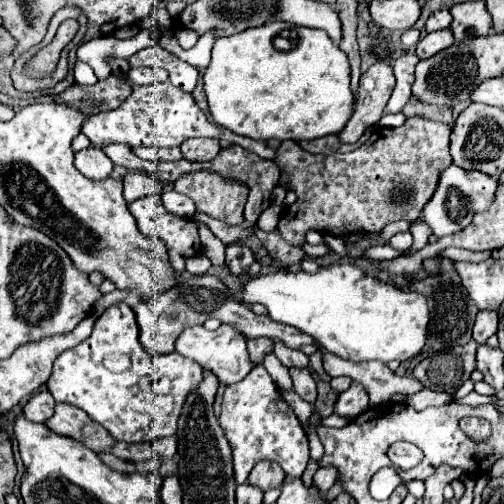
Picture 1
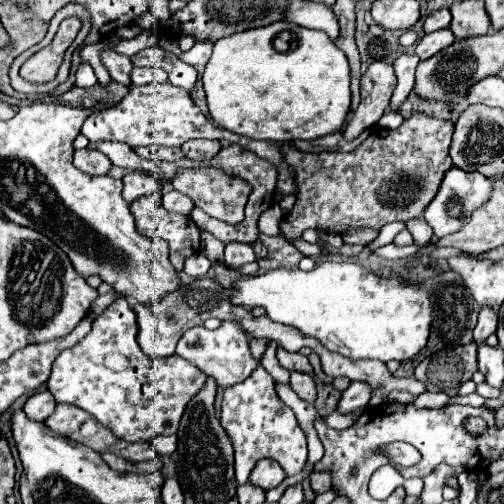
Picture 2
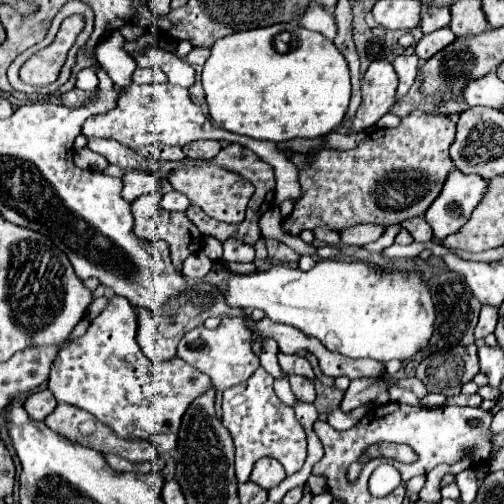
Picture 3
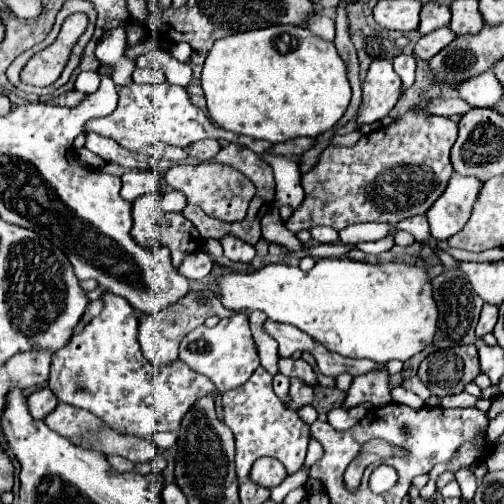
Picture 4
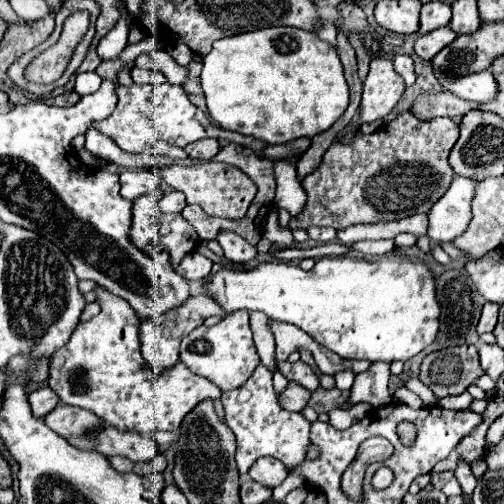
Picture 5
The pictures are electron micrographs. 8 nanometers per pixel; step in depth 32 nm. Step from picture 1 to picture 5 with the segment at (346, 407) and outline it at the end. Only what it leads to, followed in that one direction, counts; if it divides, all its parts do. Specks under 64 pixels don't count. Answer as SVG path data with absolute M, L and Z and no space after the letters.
M374 362L368 372L356 376L354 386L350 388L348 404L368 402L373 408L381 408L391 404L393 397L388 390L390 378L390 364L388 362Z

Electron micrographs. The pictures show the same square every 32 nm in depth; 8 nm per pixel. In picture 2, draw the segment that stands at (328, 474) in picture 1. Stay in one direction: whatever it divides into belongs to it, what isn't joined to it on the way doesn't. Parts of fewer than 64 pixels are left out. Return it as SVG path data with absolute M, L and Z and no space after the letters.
M312 472L310 482L312 482L314 492L324 494L324 492L328 492L332 488L332 474L330 472Z

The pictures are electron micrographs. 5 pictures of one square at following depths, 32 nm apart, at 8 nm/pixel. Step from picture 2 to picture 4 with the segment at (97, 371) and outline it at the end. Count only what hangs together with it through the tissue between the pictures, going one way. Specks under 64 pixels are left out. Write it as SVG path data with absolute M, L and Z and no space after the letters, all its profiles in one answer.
M102 294L102 300L104 300L104 310L86 324L84 332L80 336L72 336L72 340L62 350L56 350L52 358L48 388L56 394L60 402L92 412L118 434L132 434L132 436L148 438L156 432L176 432L188 408L200 396L214 392L216 386L208 380L208 376L194 372L182 360L174 360L162 366L152 366L142 356L138 340L136 340L136 334L138 334L136 310L128 304L128 300L116 294Z

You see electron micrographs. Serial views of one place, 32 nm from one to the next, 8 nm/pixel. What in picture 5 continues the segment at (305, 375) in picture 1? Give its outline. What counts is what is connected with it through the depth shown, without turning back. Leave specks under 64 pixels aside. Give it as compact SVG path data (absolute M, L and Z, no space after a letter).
M288 384L288 388L280 396L280 404L282 408L288 408L292 412L300 412L308 404L310 396L312 392L308 388L302 388L300 384Z

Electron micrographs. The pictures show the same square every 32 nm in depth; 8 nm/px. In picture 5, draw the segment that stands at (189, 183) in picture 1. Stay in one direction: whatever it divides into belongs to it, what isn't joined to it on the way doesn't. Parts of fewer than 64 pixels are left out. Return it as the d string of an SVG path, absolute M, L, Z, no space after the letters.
M202 162L192 166L172 164L166 168L160 168L158 174L162 176L162 180L166 180L168 186L184 192L188 204L198 204L208 216L216 216L224 220L244 218L250 202L256 196L256 184L244 172L240 172L230 164L220 164L220 162Z

